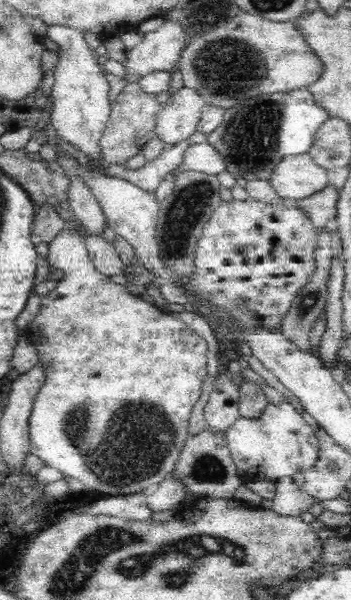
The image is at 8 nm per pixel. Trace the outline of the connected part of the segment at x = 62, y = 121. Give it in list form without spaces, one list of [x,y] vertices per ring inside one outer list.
[[[51,25],[44,37],[56,45],[56,63],[52,67],[54,85],[49,97],[52,127],[62,141],[102,163],[97,157],[97,145],[111,112],[108,72],[98,61],[102,49],[92,49],[84,31],[69,25]]]

